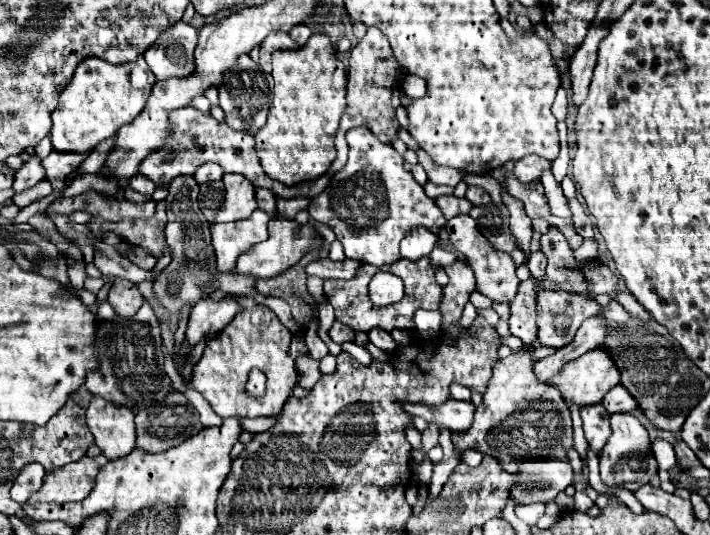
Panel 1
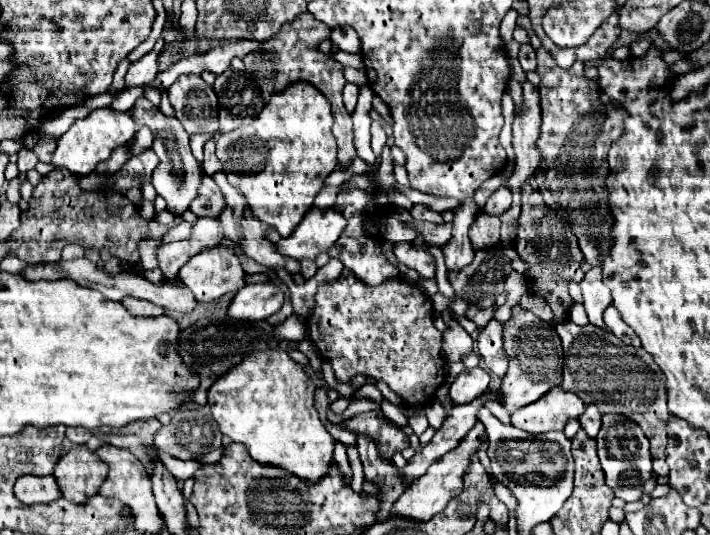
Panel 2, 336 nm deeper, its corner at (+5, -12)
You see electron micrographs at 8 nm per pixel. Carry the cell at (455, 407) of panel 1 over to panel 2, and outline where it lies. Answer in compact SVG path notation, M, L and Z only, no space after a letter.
M473 368L471 372L461 372L451 384L451 398L455 404L467 404L487 392L489 374L483 368Z

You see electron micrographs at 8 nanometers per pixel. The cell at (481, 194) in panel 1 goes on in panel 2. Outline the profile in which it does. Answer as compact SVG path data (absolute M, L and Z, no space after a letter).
M485 212L479 214L479 220L475 220L475 224L471 226L471 232L469 232L473 250L485 250L485 248L499 246L501 244L499 226L501 226L499 218L487 216Z

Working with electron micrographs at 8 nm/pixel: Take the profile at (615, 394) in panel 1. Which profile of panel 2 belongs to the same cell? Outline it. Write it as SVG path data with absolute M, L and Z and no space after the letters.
M587 406L583 416L579 416L579 422L581 422L581 428L587 432L589 438L595 438L599 428L601 428L601 412L597 406Z

